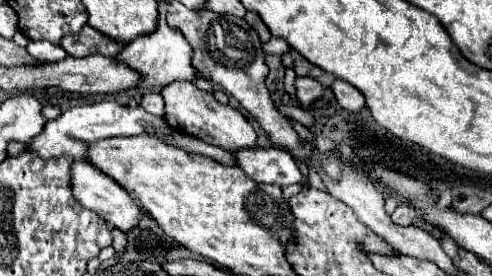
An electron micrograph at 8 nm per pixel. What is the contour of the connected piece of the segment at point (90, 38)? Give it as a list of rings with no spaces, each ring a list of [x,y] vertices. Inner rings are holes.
[[[89,24],[83,26],[83,30],[79,34],[67,34],[67,38],[63,38],[63,42],[59,44],[69,56],[75,58],[83,58],[83,56],[93,56],[93,54],[101,54],[101,56],[117,56],[123,50],[123,44],[117,42],[109,42],[107,36],[103,38],[103,34],[99,34],[95,28],[91,28]]]

